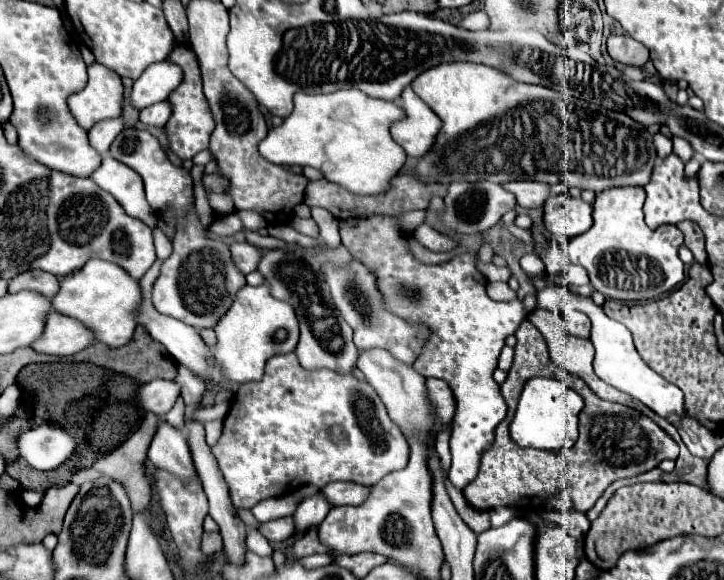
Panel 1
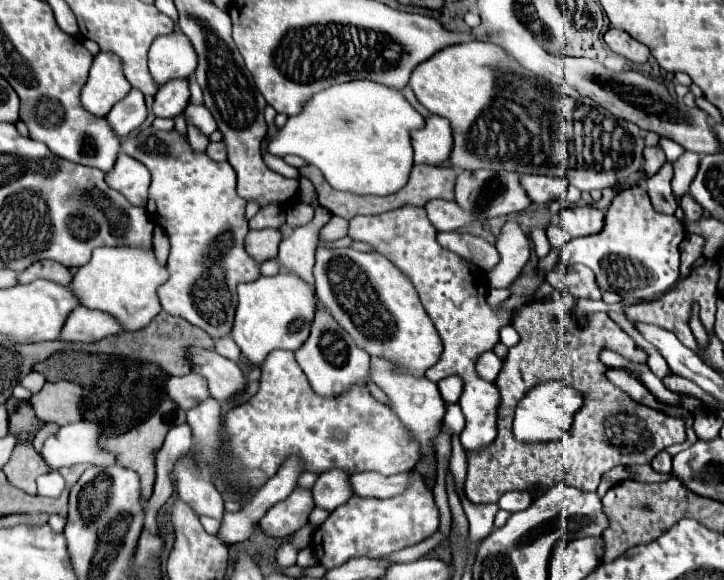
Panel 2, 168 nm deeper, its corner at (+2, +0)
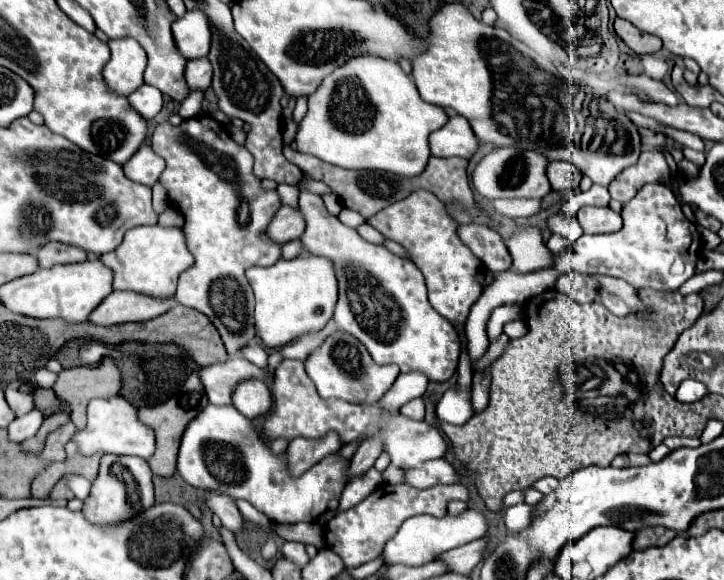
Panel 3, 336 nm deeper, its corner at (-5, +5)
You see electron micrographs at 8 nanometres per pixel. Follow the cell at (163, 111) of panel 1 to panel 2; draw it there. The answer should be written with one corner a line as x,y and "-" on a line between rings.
187,78
169,80
165,86
161,86
161,90
155,96
153,114
159,118
175,118
189,104
189,96
191,92

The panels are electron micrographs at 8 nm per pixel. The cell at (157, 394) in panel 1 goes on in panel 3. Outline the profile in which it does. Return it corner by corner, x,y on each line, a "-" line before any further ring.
234,357
224,363
214,363
210,367
200,369
200,381
204,385
206,397
214,405
228,405
232,395
232,385
238,385
240,381
256,377
264,379
264,369
258,369
244,357

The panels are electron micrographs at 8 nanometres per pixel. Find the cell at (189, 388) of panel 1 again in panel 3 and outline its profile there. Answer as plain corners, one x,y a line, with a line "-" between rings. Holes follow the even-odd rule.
208,405
186,425
176,469
192,487
226,493
232,499
246,499
274,523
300,523
320,519
328,501
340,499
340,493
346,487
346,463
348,461
342,461
336,455
328,455
304,475
290,477
286,469
286,457
272,455
268,443
260,439
250,419
238,413
234,405
-
186,461
192,465
188,473
184,471

